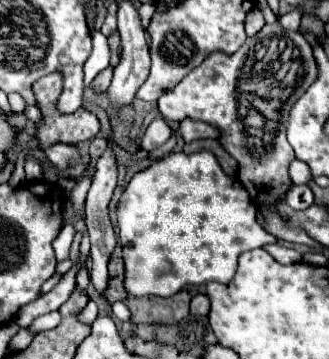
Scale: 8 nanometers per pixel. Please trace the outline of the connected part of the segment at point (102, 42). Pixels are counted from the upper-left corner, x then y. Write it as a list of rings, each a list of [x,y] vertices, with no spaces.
[[[94,30],[92,32],[92,40],[94,40],[94,50],[92,50],[90,58],[84,64],[84,82],[86,82],[86,86],[96,78],[98,72],[102,72],[110,64],[108,38],[102,32]]]

